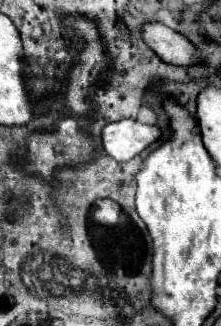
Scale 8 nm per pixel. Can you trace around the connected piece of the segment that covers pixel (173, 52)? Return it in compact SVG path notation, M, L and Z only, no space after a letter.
M163 23L145 25L143 39L169 65L175 65L175 67L203 65L203 59L197 53L195 45L187 37L183 37L181 33L173 31Z

